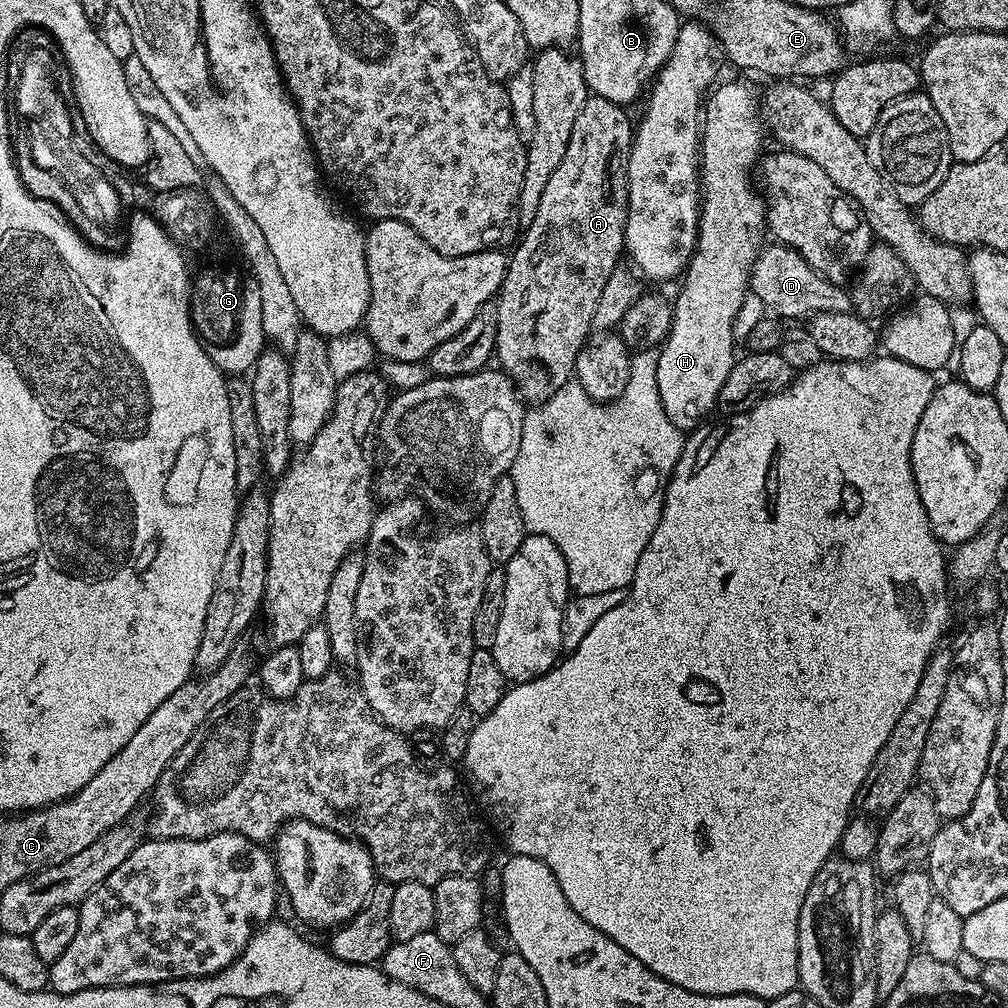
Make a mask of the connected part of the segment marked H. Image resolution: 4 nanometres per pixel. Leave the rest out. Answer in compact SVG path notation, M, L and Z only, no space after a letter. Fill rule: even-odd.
M732 80L721 88L713 87L702 109L702 135L698 140L698 156L702 161L702 203L698 208L698 235L695 237L695 251L691 253L679 281L680 293L672 304L672 328L667 339L658 348L660 357L656 371L662 410L666 410L666 418L670 418L670 422L674 422L674 426L681 430L691 430L705 423L711 417L708 415L716 408L722 382L726 382L734 363L734 322L745 296L750 292L750 273L752 264L756 261L757 246L765 243L766 201L758 191L753 176L762 156L759 144L763 142L764 136L766 140L766 132L762 127L757 101L756 104L752 101L755 96L755 90L746 81Z

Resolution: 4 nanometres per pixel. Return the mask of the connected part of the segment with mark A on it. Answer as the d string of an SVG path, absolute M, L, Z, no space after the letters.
M589 95L582 110L578 110L578 118L574 118L574 130L570 130L570 146L566 146L566 154L562 157L562 162L558 162L558 170L554 170L550 182L546 182L546 190L542 190L542 202L538 202L538 214L534 214L534 222L530 222L523 229L515 245L516 253L511 253L508 261L508 273L504 276L498 293L498 334L494 356L497 361L500 359L499 367L512 377L516 391L525 401L549 400L554 393L562 390L562 386L566 386L573 379L578 354L586 346L586 341L592 332L592 319L598 310L598 298L606 282L621 263L620 255L625 255L624 231L630 211L630 157L634 139L634 120L624 112L627 112L625 105L615 104L601 96Z

